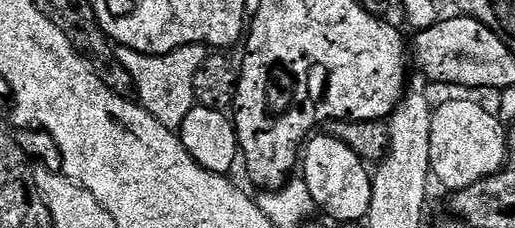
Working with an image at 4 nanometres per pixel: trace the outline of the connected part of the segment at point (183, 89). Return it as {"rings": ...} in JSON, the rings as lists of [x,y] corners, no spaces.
{"rings":[[[194,43],[164,55],[142,55],[128,47],[116,46],[115,52],[121,65],[129,69],[129,77],[133,77],[139,106],[144,107],[154,119],[161,121],[161,125],[172,129],[180,127],[197,105],[193,81],[197,77],[197,69],[201,69],[208,57],[208,48],[202,43]]]}

